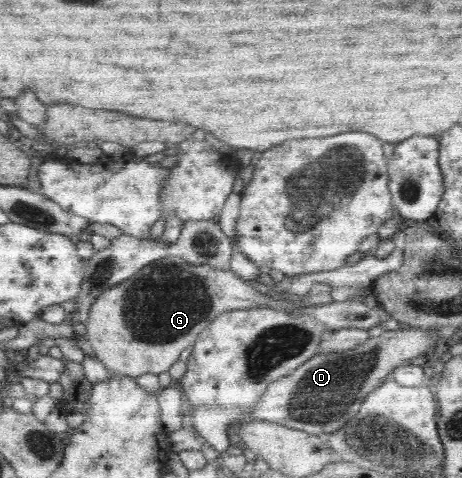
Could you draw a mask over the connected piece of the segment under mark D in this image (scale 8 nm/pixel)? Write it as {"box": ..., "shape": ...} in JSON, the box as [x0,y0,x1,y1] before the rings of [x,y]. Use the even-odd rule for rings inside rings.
{"box":[250,328,440,437],"shape":[[[419,328],[386,330],[354,349],[318,353],[282,379],[272,382],[256,403],[250,417],[305,431],[310,435],[330,437],[356,417],[366,395],[390,379],[396,368],[428,351],[440,338],[437,331]]]}

